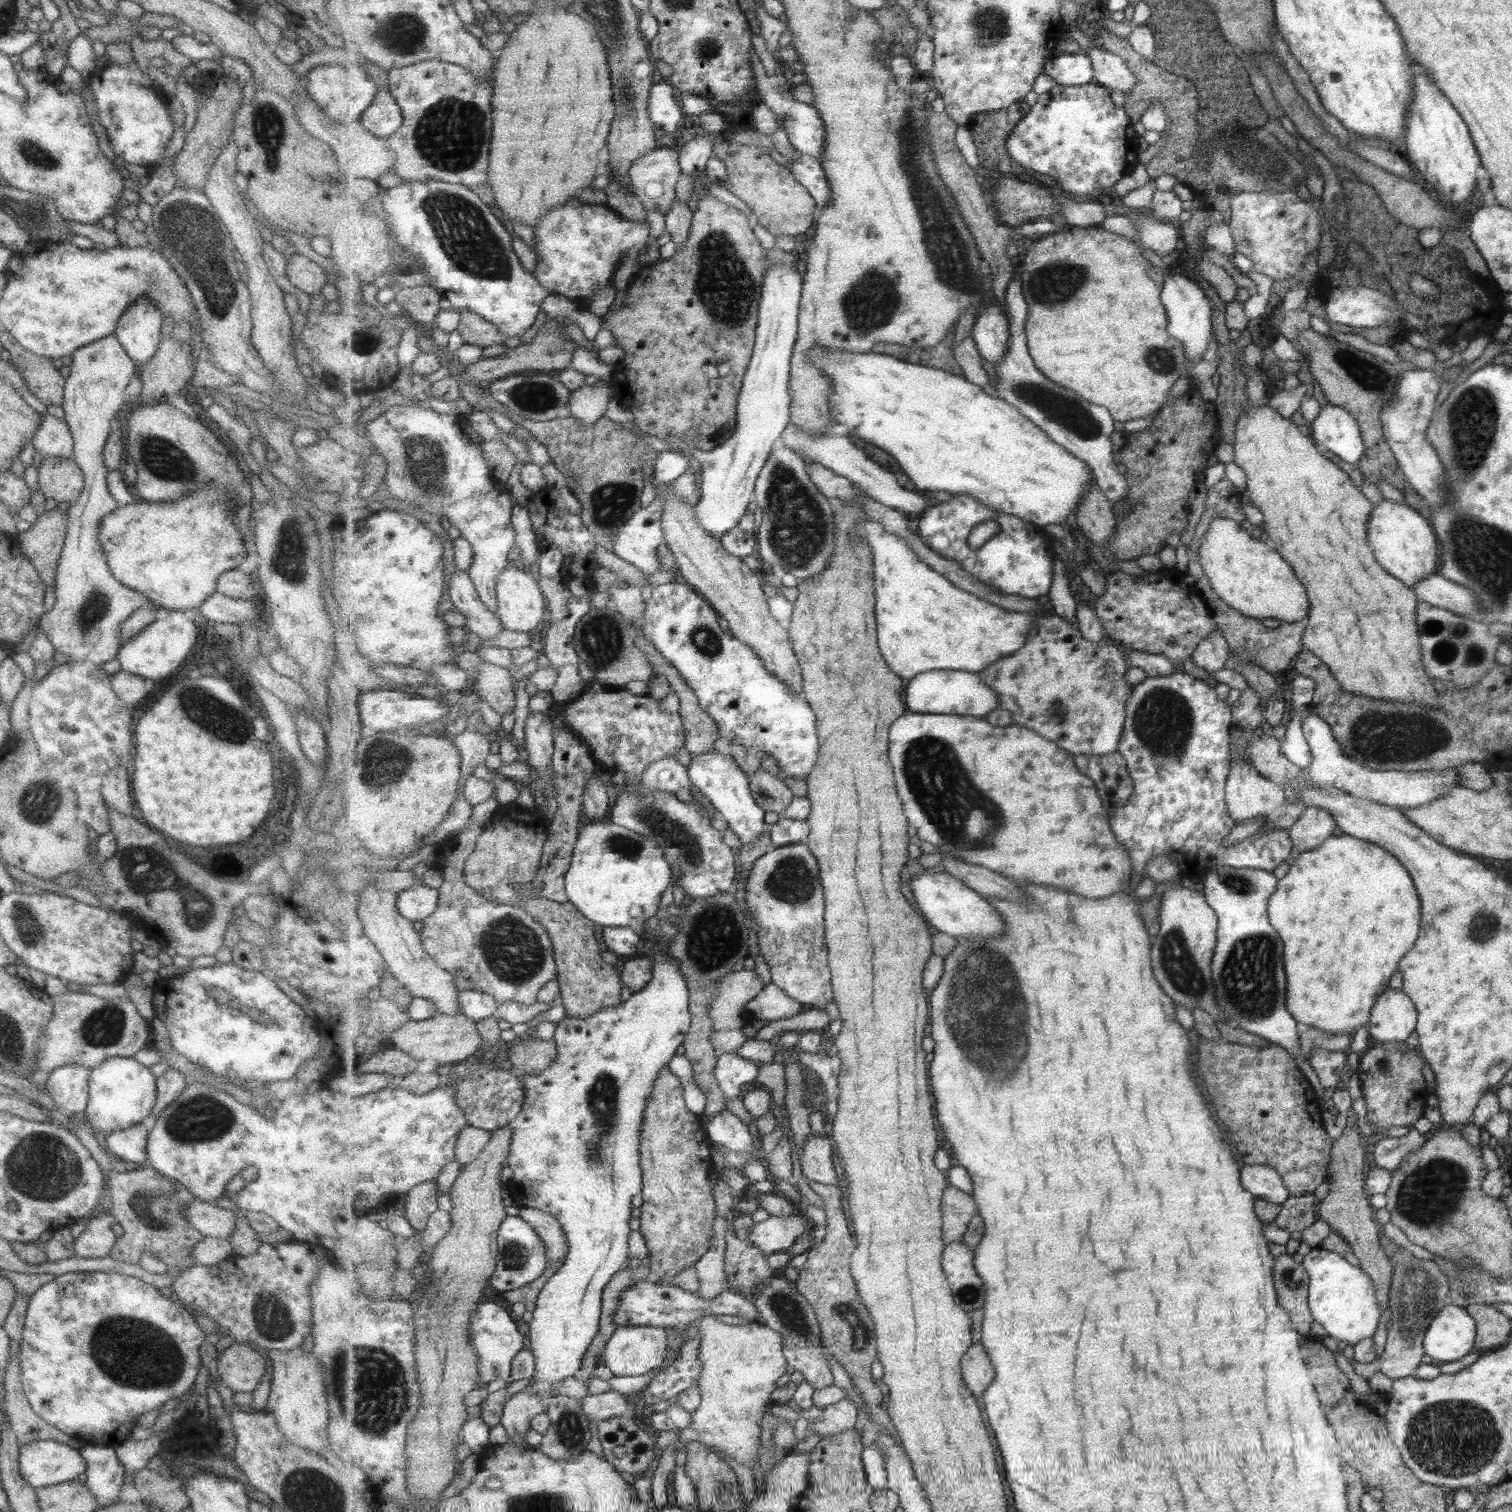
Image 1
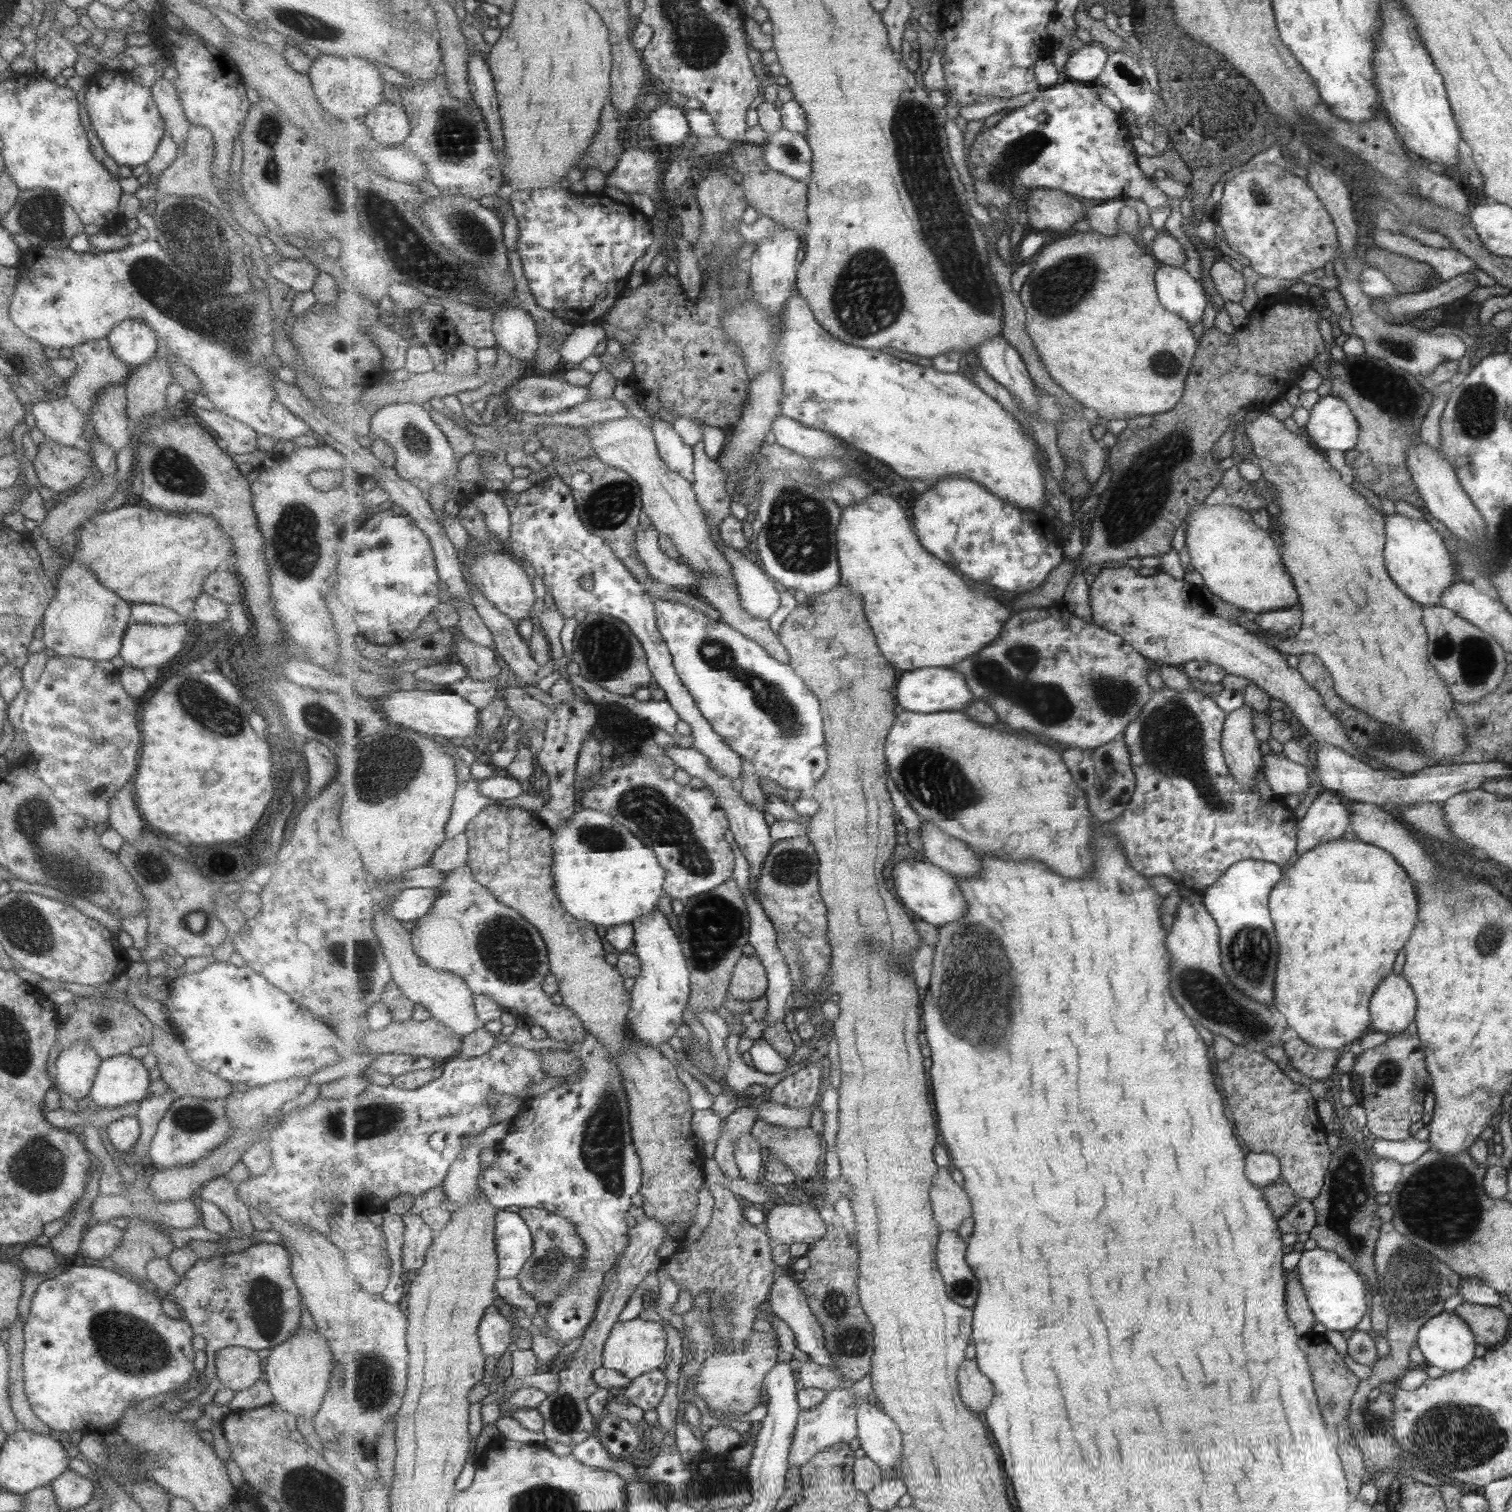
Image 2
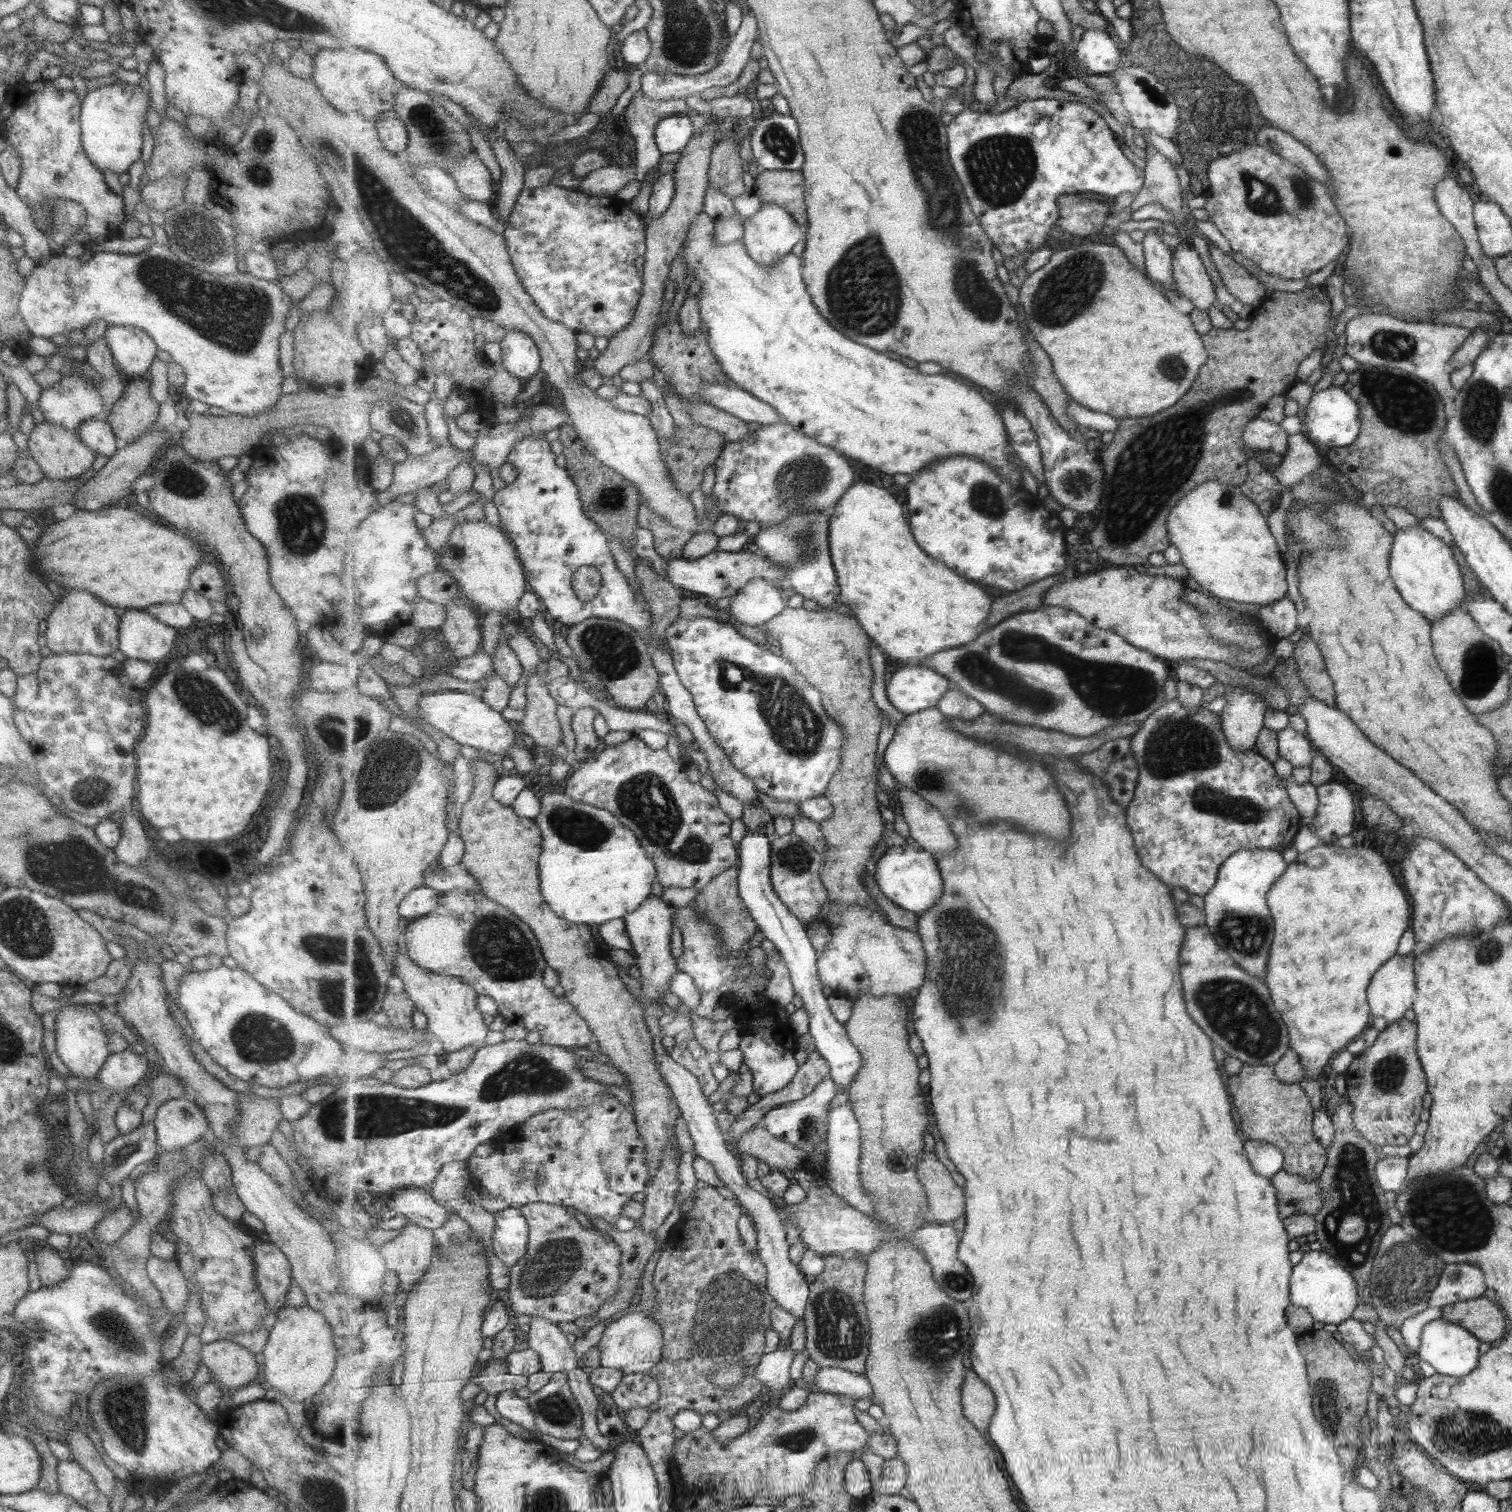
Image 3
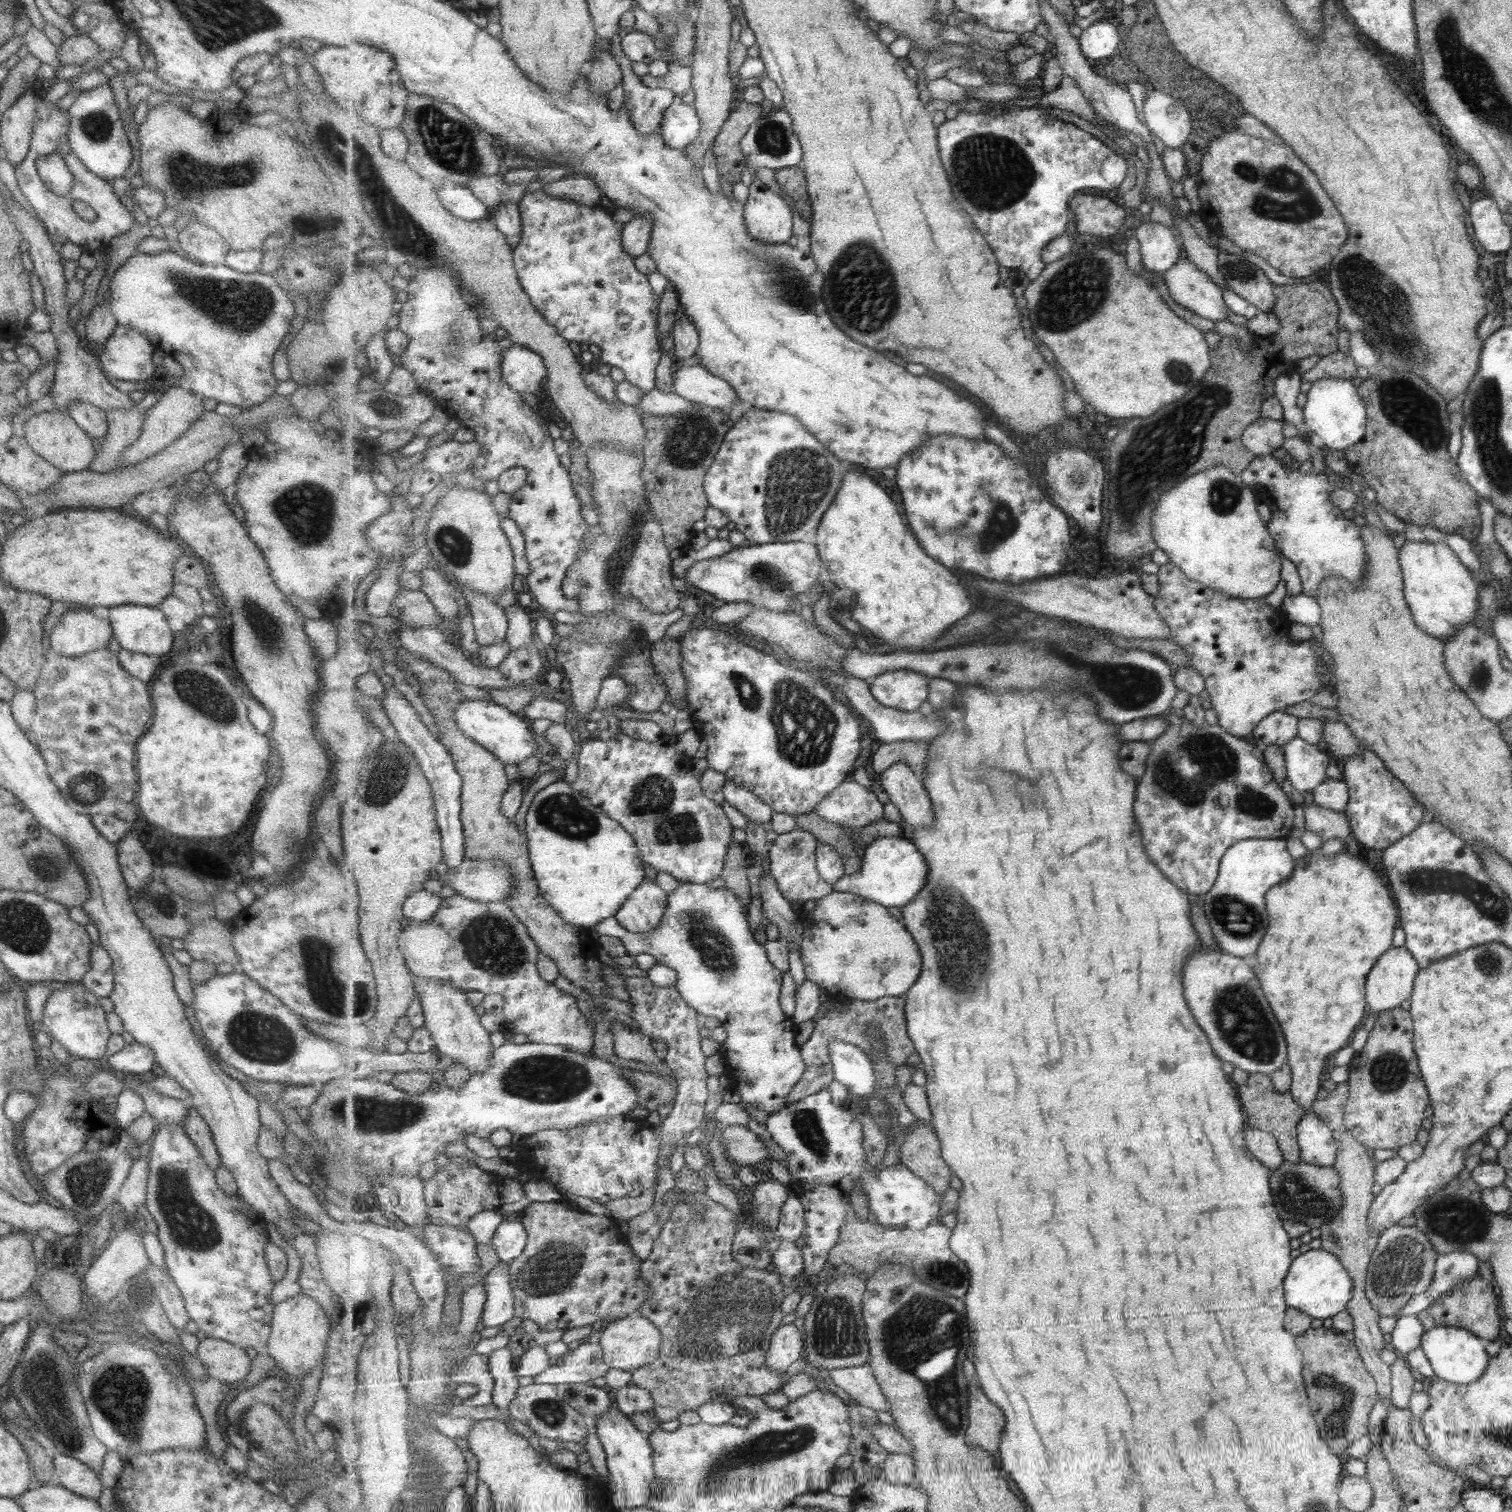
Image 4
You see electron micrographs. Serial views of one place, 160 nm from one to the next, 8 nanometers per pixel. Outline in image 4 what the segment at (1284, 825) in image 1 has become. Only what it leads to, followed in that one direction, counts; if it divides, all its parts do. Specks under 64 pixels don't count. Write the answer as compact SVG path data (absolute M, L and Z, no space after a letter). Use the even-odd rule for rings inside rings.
M1172 563L1159 566L1156 572L1159 590L1155 597L1155 609L1168 625L1172 641L1185 652L1188 666L1204 680L1209 695L1210 708L1215 711L1217 722L1225 732L1244 737L1262 718L1291 705L1309 701L1322 688L1318 673L1318 660L1322 660L1326 676L1332 681L1334 666L1330 654L1321 642L1313 646L1311 638L1297 644L1289 644L1287 630L1290 620L1270 607L1264 598L1240 599L1230 597L1223 591L1207 588L1196 580L1189 580Z

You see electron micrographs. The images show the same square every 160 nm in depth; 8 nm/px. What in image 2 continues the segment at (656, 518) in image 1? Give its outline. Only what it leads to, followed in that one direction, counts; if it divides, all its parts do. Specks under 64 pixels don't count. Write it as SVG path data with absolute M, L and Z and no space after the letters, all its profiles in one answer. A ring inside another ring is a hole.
M650 524L643 531L638 528L636 547L645 563L649 568L653 578L665 586L694 586L697 588L699 583L699 574L691 570L686 562L671 558L663 552L658 541L660 532Z

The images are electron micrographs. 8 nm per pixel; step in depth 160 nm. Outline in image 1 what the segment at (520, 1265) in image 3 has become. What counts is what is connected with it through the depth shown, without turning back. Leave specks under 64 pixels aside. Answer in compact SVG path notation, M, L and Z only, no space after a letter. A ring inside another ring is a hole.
M525 1207L519 1215L540 1233L548 1249L548 1266L552 1269L569 1254L568 1236L560 1220L538 1208Z

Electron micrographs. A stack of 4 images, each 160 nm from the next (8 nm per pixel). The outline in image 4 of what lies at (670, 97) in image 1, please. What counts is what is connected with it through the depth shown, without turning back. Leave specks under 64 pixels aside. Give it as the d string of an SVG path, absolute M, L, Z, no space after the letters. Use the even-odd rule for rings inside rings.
M677 98L663 115L662 133L671 148L685 150L699 138L702 125L696 106Z

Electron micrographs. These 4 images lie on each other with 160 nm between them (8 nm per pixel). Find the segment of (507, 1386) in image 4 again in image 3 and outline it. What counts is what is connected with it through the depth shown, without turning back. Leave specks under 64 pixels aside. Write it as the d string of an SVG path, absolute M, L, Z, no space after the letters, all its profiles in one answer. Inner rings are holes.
M505 1390L498 1395L496 1409L508 1421L523 1426L529 1432L537 1431L537 1421L533 1410L529 1407L529 1400L519 1398L515 1390Z

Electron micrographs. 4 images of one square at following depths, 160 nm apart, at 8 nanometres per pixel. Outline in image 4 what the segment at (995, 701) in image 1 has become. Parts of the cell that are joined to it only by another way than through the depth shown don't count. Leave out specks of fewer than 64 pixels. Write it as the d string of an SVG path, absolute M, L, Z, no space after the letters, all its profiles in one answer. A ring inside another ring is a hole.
M905 669L880 674L869 683L873 696L883 706L915 712L929 700L929 679L924 673Z

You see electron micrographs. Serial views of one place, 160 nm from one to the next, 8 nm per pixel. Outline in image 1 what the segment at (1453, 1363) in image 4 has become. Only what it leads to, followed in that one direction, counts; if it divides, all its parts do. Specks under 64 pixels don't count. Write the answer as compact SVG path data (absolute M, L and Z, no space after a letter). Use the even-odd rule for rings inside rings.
M1446 1304L1429 1323L1423 1338L1424 1353L1434 1363L1461 1360L1473 1348L1473 1317L1463 1307Z

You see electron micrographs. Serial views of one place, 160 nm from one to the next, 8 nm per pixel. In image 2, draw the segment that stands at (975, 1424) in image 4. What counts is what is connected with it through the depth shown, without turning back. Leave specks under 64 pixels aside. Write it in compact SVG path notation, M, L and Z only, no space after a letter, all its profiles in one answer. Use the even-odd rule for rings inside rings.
M967 1359L960 1368L958 1374L960 1381L961 1397L964 1398L965 1405L979 1416L991 1407L996 1390L993 1388L993 1382L980 1367L976 1359Z

